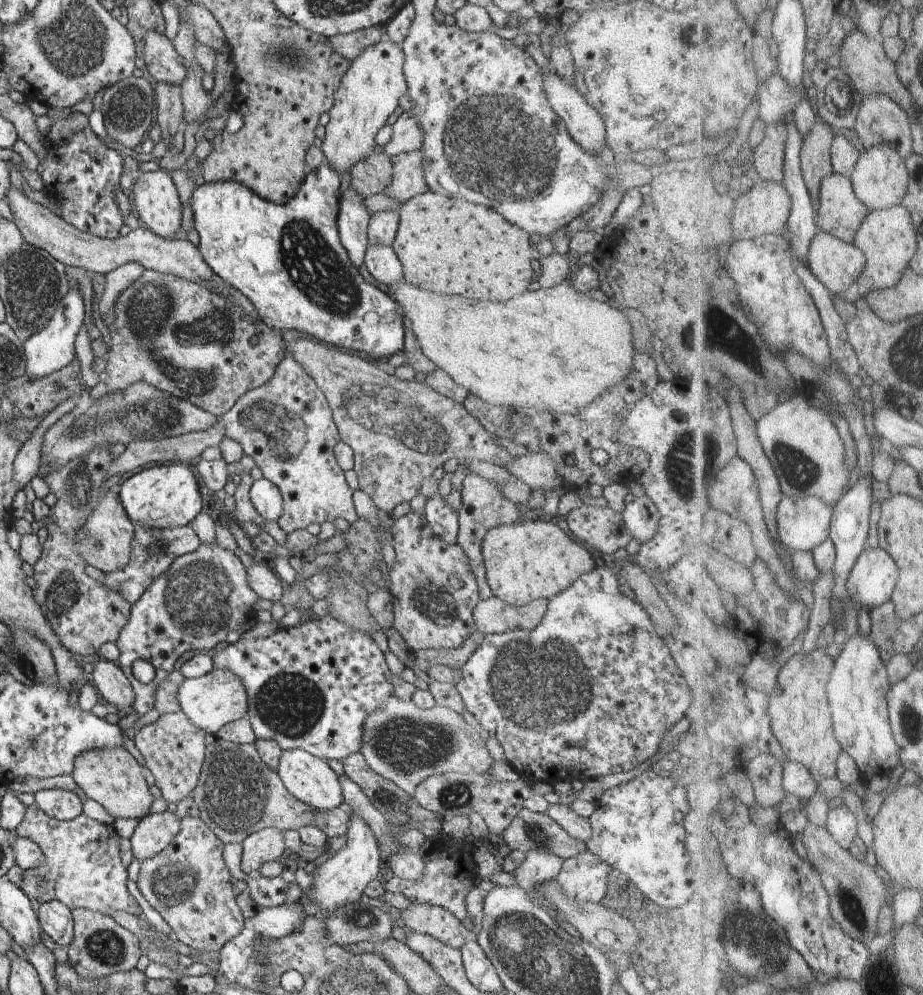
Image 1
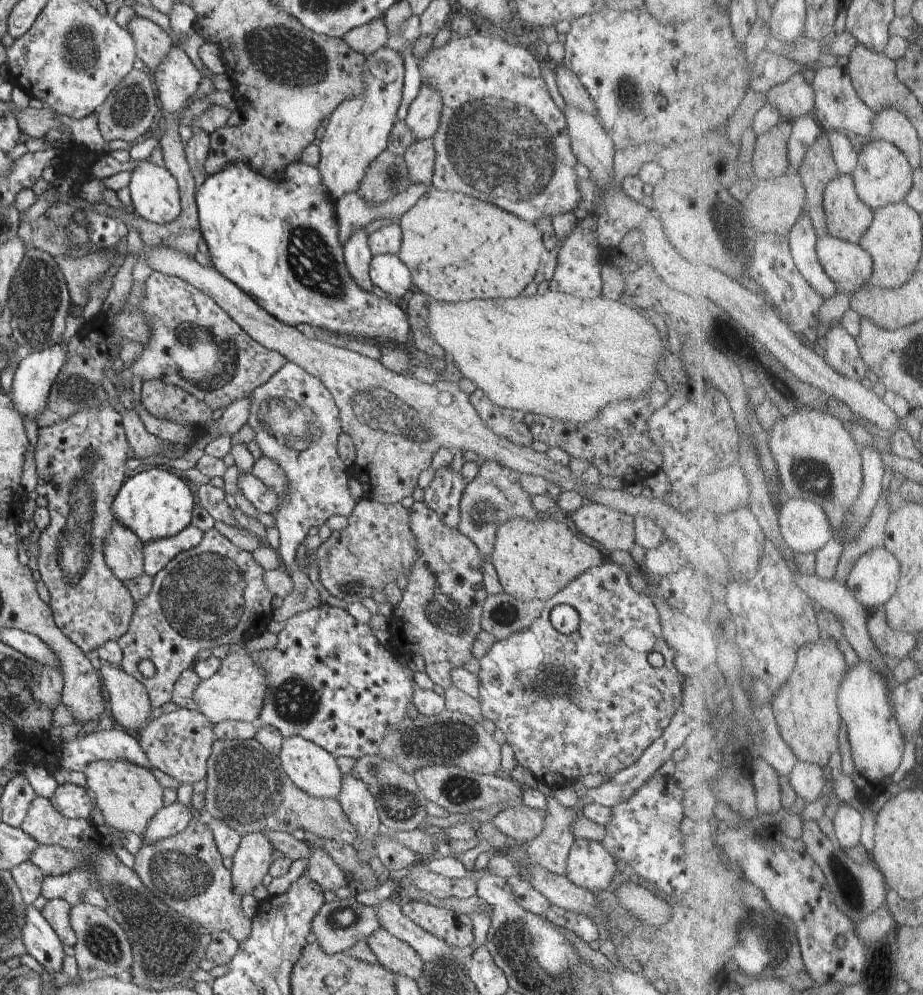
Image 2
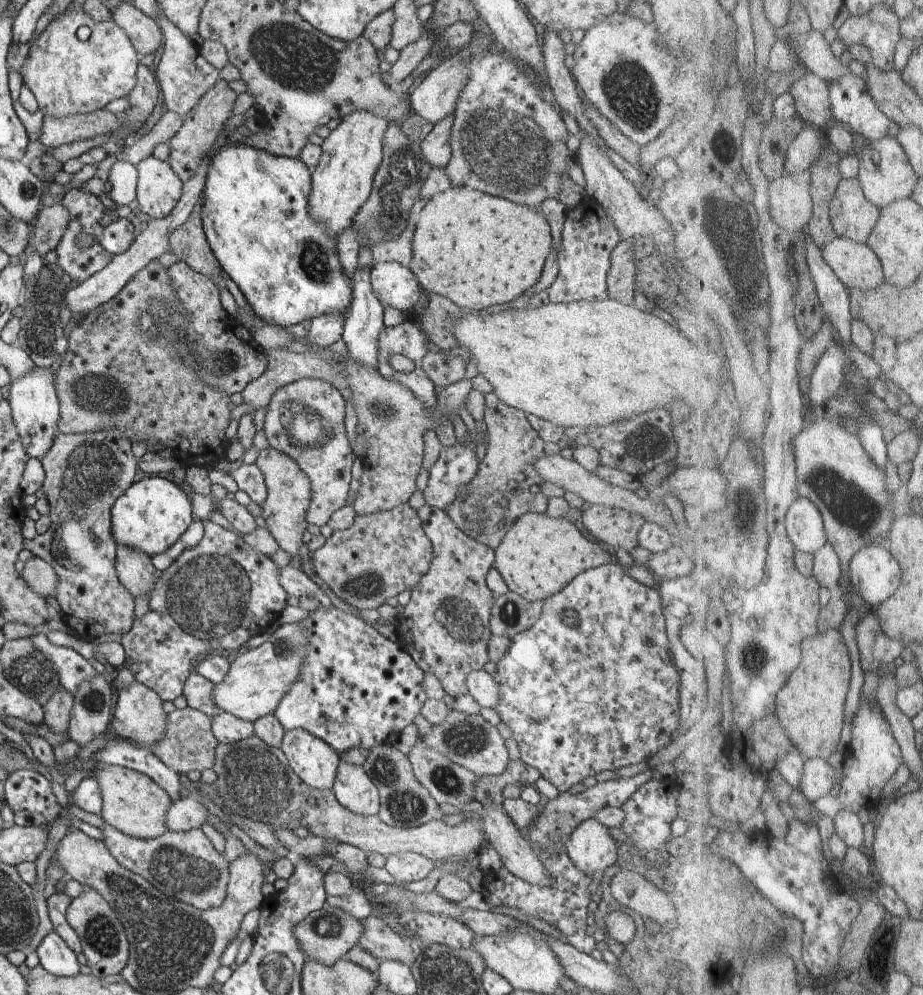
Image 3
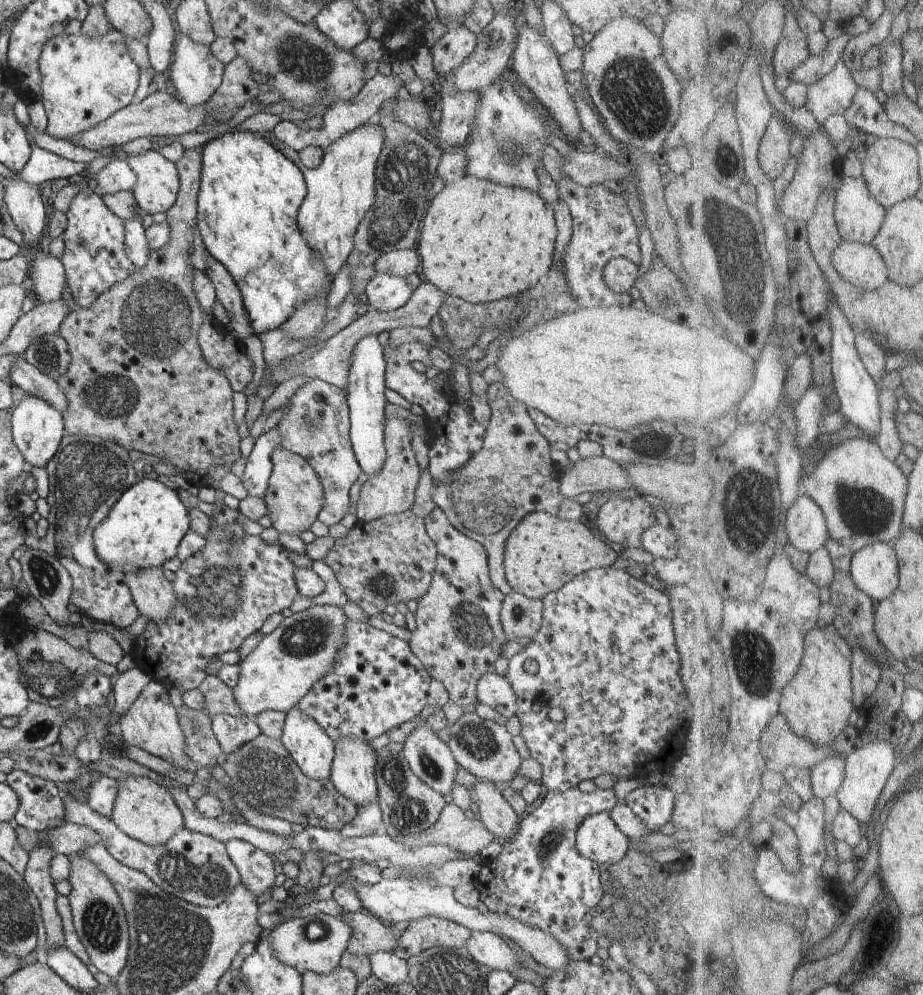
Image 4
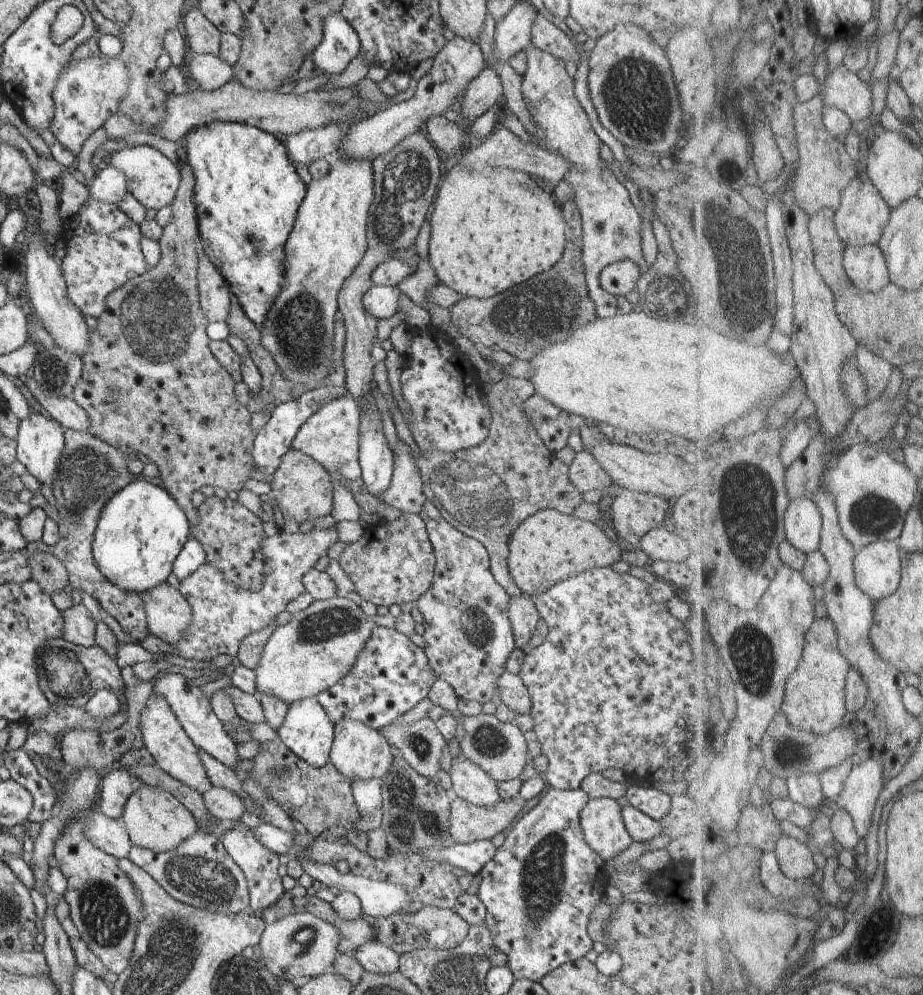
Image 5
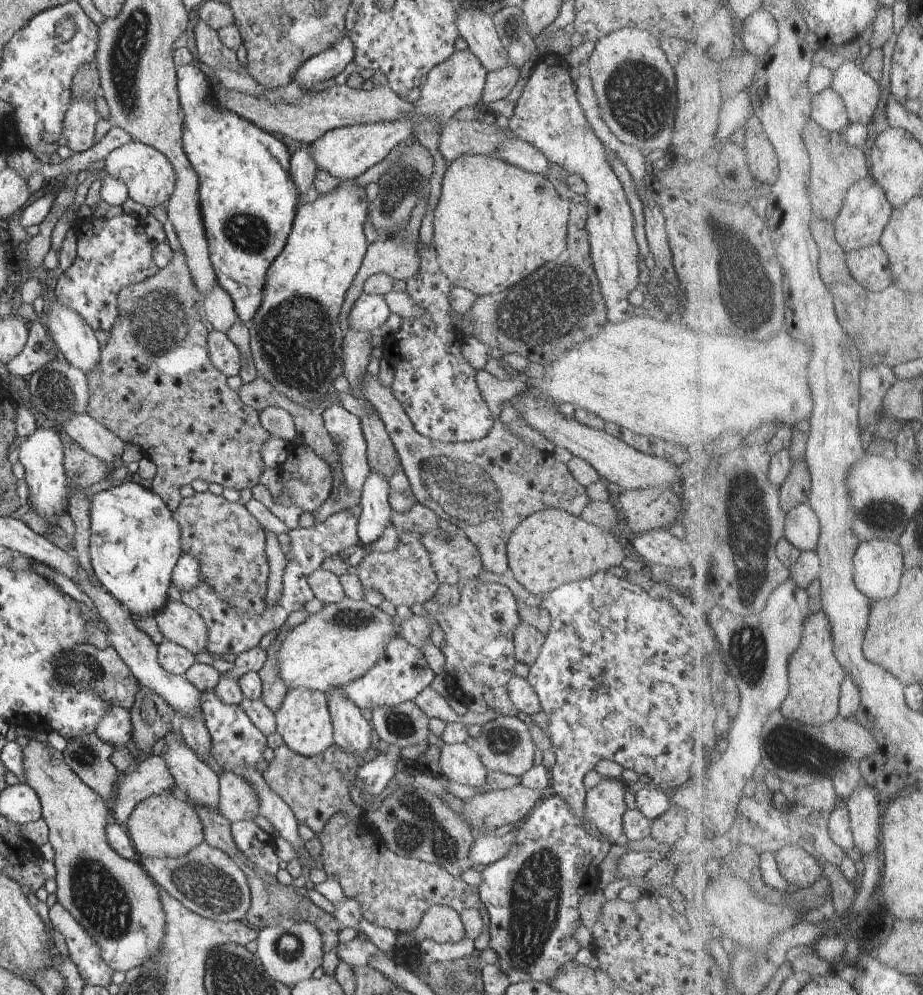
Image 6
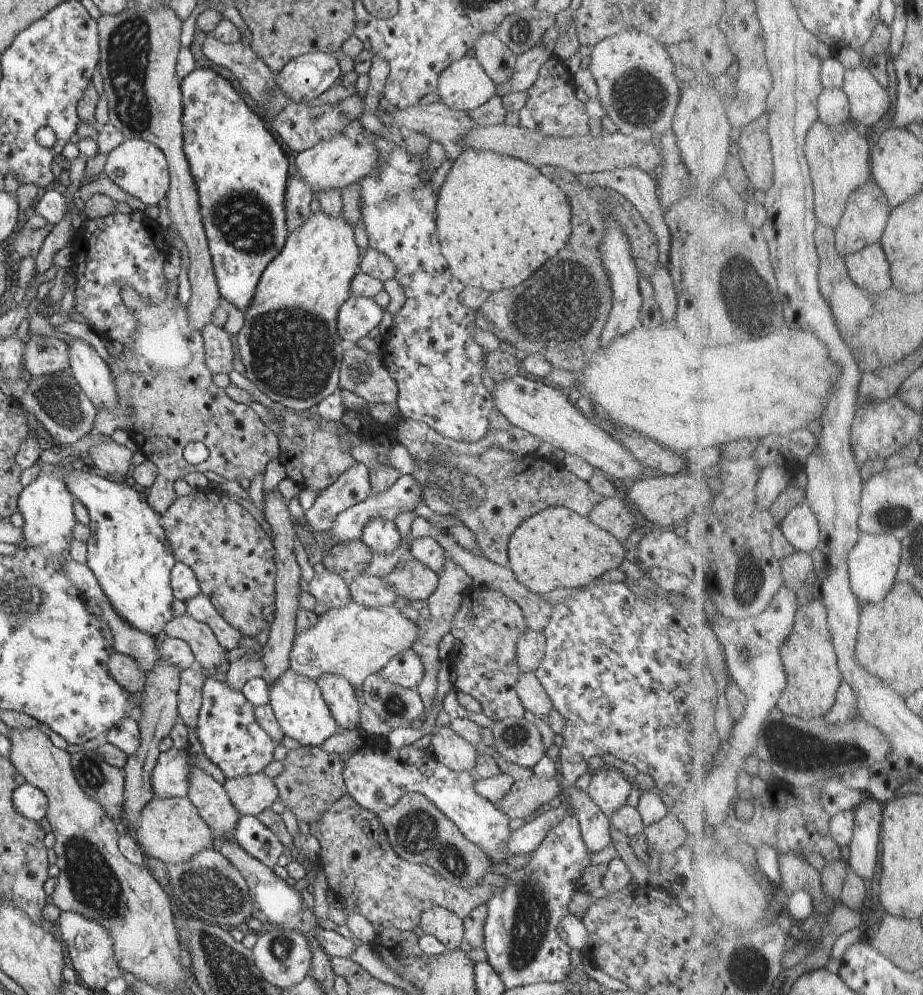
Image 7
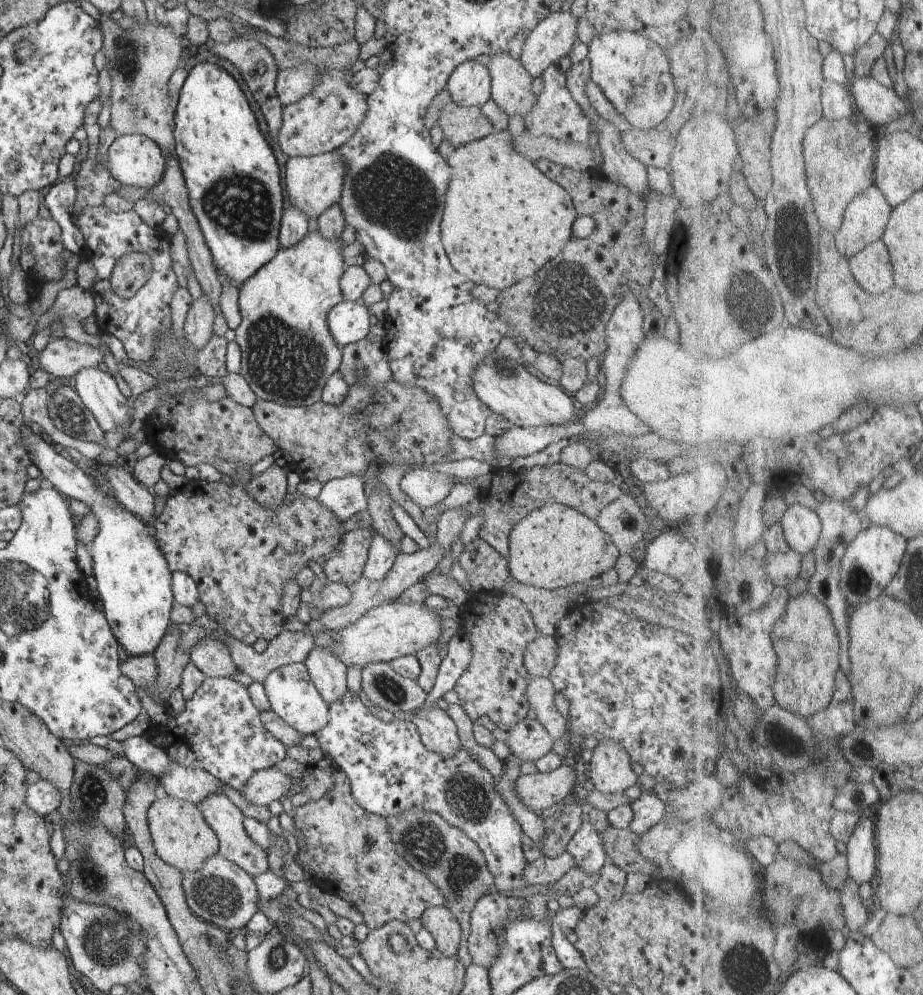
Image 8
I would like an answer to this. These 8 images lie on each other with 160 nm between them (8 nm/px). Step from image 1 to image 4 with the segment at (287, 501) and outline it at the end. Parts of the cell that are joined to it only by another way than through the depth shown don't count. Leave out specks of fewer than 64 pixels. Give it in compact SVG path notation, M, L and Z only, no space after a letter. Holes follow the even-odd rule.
M312 379L298 388L288 400L287 408L288 412L284 412L278 426L281 445L283 449L304 457L320 478L324 490L324 506L316 518L330 527L340 522L349 512L350 489L363 472L356 461L349 438L347 392L324 380Z

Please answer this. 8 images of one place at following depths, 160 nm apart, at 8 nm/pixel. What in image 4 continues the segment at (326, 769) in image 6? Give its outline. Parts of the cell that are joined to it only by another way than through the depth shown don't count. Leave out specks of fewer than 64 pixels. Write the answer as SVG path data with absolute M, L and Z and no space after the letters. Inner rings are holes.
M259 735L233 752L226 753L222 757L221 767L226 772L225 783L229 790L236 790L246 800L246 804L262 814L279 817L290 824L338 832L356 818L357 806L341 796L330 779L318 781L304 776L281 740Z

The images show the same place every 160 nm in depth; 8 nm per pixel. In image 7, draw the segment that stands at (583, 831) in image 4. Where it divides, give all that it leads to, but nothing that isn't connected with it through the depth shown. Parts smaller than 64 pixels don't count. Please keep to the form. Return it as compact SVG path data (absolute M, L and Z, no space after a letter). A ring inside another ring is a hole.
M606 765L592 772L586 793L608 819L616 809L626 804L626 798L635 786L628 783L624 776L614 765Z

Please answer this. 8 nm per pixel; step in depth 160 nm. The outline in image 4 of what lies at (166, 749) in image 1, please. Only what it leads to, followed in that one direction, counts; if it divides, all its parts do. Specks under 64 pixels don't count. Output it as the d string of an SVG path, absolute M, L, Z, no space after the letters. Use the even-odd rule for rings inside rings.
M184 707L178 711L178 724L184 732L184 752L188 760L206 768L212 768L221 760L222 748L211 728L211 717L205 711Z

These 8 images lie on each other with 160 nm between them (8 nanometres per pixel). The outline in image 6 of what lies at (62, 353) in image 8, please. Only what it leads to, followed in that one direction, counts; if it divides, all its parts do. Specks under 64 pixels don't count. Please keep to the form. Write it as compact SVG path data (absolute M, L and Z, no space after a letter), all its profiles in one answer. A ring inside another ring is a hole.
M34 320L29 323L29 335L22 352L7 363L12 374L28 379L44 368L52 360L60 358L60 350L55 340L48 334L44 322Z

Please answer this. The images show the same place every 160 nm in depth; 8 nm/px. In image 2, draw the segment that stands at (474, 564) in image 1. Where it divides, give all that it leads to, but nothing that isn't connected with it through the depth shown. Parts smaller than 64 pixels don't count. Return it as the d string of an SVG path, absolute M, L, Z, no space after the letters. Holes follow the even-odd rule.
M486 460L476 477L464 487L457 529L465 534L485 554L483 565L483 585L488 595L499 595L503 592L497 570L492 564L491 554L494 549L495 532L500 525L512 517L536 519L540 515L532 507L531 496L520 485L520 474L503 467L497 461Z

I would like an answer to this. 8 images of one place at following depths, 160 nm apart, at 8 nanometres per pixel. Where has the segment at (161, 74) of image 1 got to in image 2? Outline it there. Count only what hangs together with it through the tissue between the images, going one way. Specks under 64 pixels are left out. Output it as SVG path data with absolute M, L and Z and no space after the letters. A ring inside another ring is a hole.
M146 17L132 18L126 28L134 39L137 57L146 64L147 70L155 70L174 41L158 24Z

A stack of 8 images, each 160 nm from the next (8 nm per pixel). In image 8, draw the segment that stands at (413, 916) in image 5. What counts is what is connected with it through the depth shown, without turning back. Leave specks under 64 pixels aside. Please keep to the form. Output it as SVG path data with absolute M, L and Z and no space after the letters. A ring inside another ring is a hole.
M442 905L427 908L421 914L421 924L434 937L435 948L440 955L457 956L462 931L460 923L448 907Z

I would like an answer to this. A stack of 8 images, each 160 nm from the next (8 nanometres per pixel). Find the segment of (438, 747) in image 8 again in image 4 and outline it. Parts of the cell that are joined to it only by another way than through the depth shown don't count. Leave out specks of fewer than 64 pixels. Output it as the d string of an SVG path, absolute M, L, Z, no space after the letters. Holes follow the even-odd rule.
M484 779L469 788L477 818L498 842L510 840L517 829L516 811L508 805L494 784Z

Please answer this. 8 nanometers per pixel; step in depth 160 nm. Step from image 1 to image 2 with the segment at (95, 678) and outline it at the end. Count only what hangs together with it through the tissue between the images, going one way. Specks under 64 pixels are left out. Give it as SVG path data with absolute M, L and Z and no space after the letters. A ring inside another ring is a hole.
M102 664L99 675L103 682L105 697L109 702L109 715L117 726L137 735L152 720L150 715L154 709L150 705L147 688L132 675L124 672L121 667L114 665Z

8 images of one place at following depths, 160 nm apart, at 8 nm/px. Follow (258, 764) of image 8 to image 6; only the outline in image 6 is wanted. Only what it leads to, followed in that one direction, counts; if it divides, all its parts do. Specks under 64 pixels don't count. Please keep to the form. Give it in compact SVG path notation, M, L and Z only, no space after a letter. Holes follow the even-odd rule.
M208 690L201 694L201 710L211 736L211 755L222 770L234 771L238 767L255 770L254 766L264 756L267 736L256 728L241 705L223 703L214 690Z

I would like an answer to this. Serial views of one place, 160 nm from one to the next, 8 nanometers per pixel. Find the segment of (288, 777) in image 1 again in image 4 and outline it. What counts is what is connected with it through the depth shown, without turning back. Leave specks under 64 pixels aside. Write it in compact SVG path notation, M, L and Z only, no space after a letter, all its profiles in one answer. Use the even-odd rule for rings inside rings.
M294 707L286 713L281 742L308 779L320 781L331 778L335 742L310 716Z

